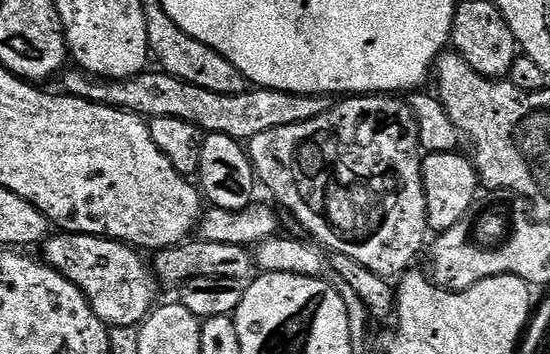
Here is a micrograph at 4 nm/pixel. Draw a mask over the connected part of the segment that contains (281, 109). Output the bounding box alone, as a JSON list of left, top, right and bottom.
[61,68,336,140]

